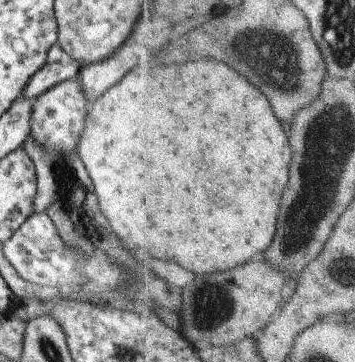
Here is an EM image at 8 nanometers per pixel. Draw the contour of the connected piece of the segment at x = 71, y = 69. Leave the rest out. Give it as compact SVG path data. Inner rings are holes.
M71 58L71 61L67 65L61 65L61 63L45 63L29 79L27 86L23 89L20 96L25 97L25 99L35 99L41 93L45 93L47 89L55 87L55 85L63 81L75 79L80 66L81 64L73 58Z

